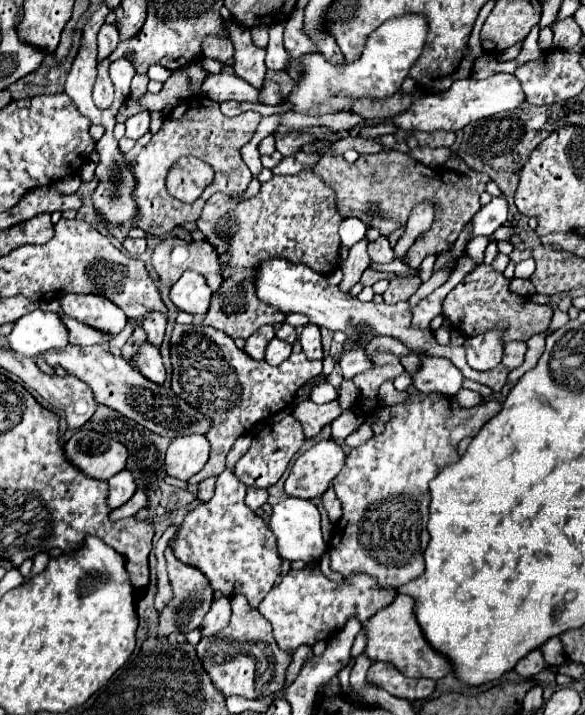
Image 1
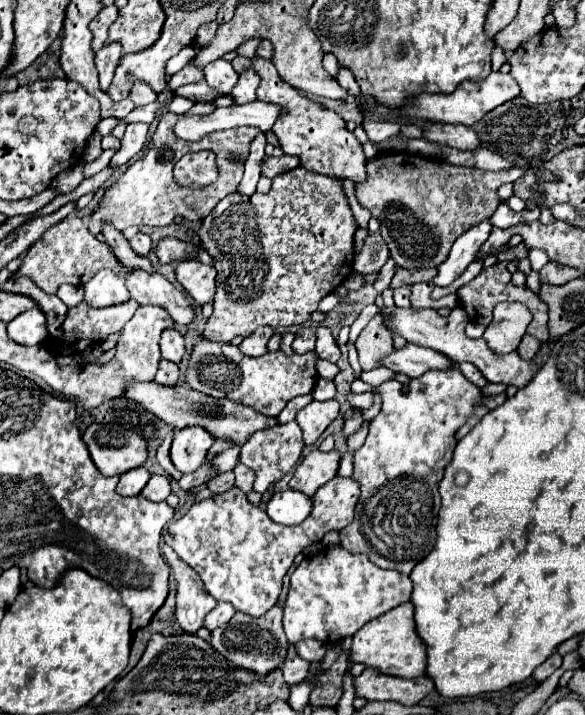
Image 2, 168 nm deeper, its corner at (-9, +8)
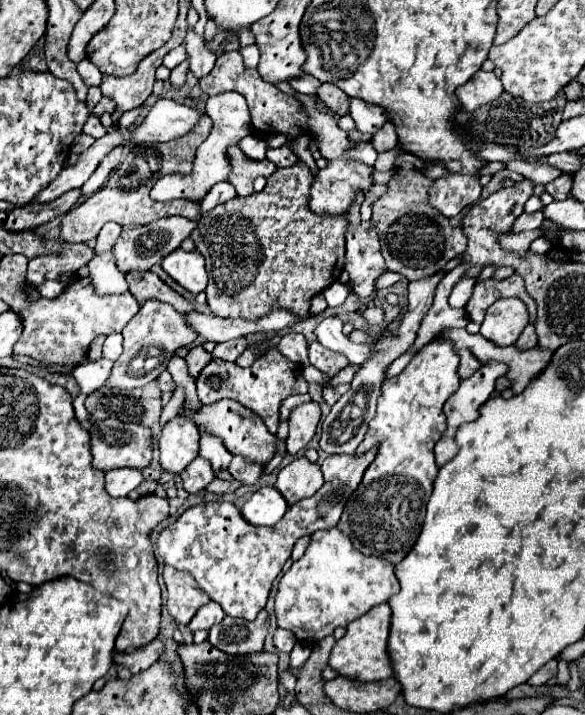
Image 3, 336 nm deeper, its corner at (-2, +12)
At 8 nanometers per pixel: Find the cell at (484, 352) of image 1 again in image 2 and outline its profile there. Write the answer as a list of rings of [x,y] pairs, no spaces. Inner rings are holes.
[[[502,302],[494,308],[494,318],[484,332],[484,340],[496,354],[510,354],[518,348],[532,316],[524,304]]]

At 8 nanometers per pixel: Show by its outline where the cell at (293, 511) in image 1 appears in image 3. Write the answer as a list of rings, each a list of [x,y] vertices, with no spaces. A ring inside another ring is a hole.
[[[273,486],[259,488],[241,508],[243,518],[255,526],[273,526],[285,516],[287,510],[289,510],[287,500]]]

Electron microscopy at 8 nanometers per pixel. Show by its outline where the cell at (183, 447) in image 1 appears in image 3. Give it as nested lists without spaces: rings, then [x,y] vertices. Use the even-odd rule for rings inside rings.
[[[177,416],[165,424],[159,438],[161,466],[179,474],[199,454],[199,430],[185,416]]]

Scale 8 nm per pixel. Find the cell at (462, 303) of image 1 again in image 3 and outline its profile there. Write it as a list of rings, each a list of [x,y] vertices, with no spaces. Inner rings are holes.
[[[513,274],[511,278],[505,278],[505,280],[479,280],[475,284],[475,290],[473,290],[473,296],[469,298],[467,306],[465,306],[465,312],[469,316],[469,320],[481,324],[483,322],[483,316],[487,312],[487,308],[499,300],[499,298],[507,298],[507,296],[515,296],[519,300],[523,300],[529,308],[529,322],[535,324],[537,320],[537,310],[535,310],[535,302],[531,302],[531,296],[527,294],[525,286],[523,286],[523,278],[519,274]]]

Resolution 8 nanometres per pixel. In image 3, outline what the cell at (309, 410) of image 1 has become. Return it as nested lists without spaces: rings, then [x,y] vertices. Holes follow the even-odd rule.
[[[313,400],[293,408],[289,416],[289,440],[287,440],[289,454],[297,454],[309,444],[309,440],[315,436],[319,418],[321,418],[321,408]]]

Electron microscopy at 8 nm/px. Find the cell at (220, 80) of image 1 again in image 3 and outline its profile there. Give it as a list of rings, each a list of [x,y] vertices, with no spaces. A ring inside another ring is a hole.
[[[191,28],[185,36],[185,46],[187,46],[187,54],[189,54],[189,64],[191,64],[189,68],[195,74],[195,78],[207,76],[213,70],[217,56],[203,48],[203,38],[199,38]]]

